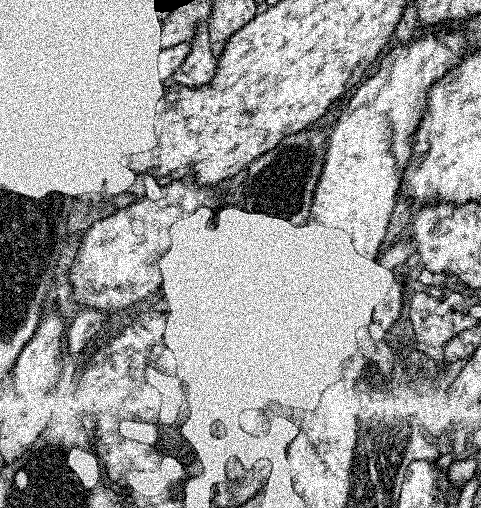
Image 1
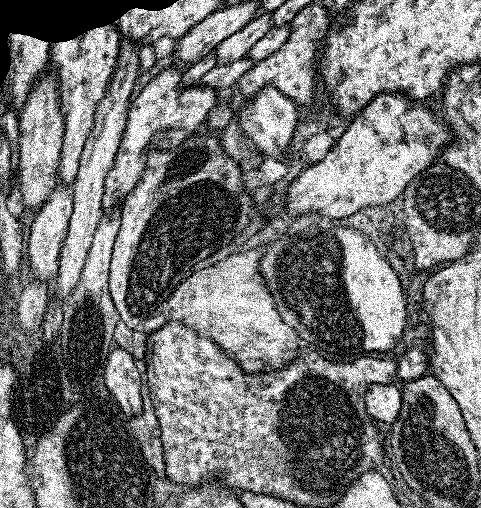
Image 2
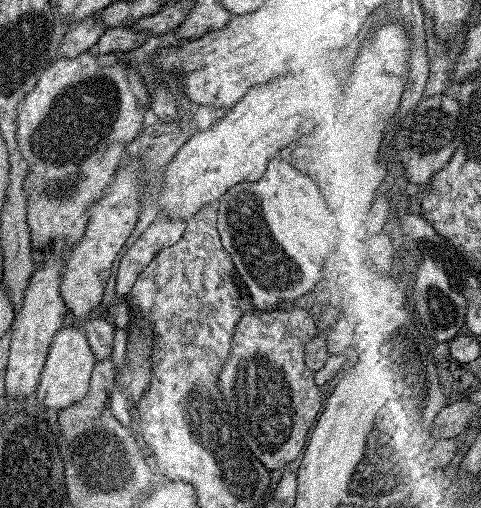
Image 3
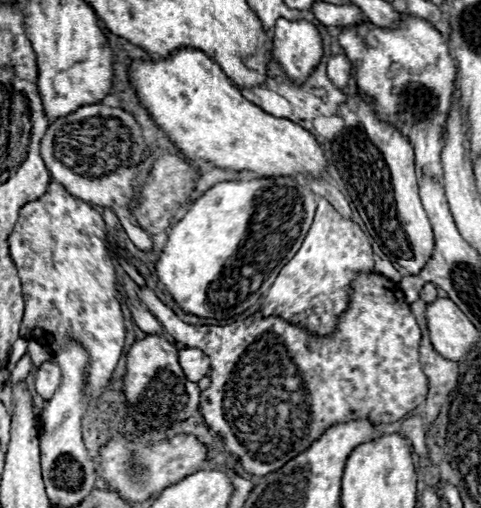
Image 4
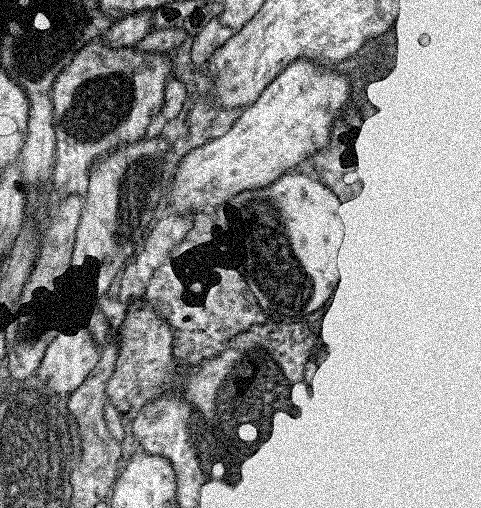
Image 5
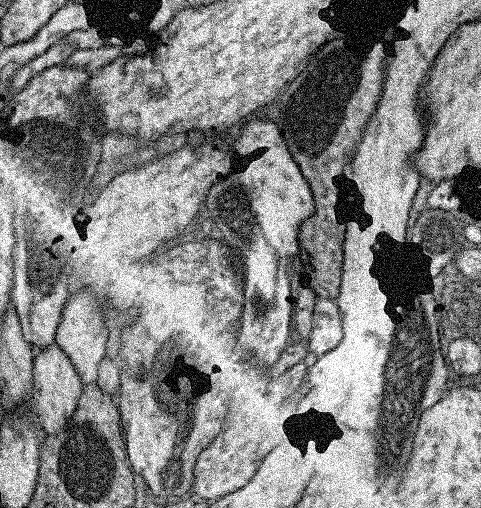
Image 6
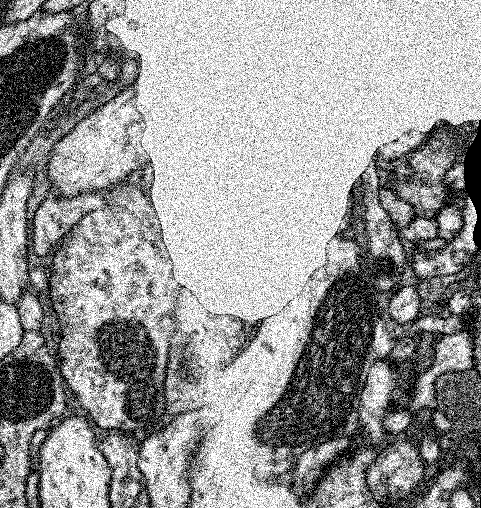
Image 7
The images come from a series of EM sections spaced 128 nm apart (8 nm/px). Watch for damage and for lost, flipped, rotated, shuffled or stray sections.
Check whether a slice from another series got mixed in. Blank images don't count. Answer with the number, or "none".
none

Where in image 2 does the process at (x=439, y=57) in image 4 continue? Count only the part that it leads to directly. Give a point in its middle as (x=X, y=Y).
(x=162, y=118)

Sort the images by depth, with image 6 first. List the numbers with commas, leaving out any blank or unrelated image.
6, 1, 7, 3, 5, 4, 2

